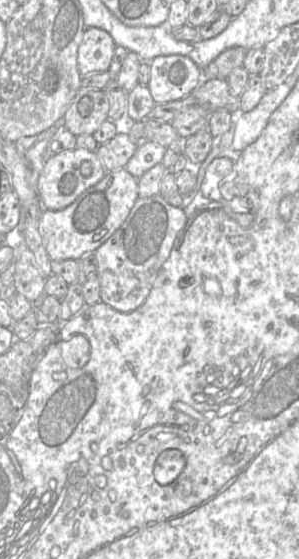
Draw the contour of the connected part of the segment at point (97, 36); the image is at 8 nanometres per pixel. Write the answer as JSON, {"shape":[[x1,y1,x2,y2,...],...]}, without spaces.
{"shape":[[96,27,86,28,77,56,77,66,82,77,92,73,106,72,116,46,107,31]]}

